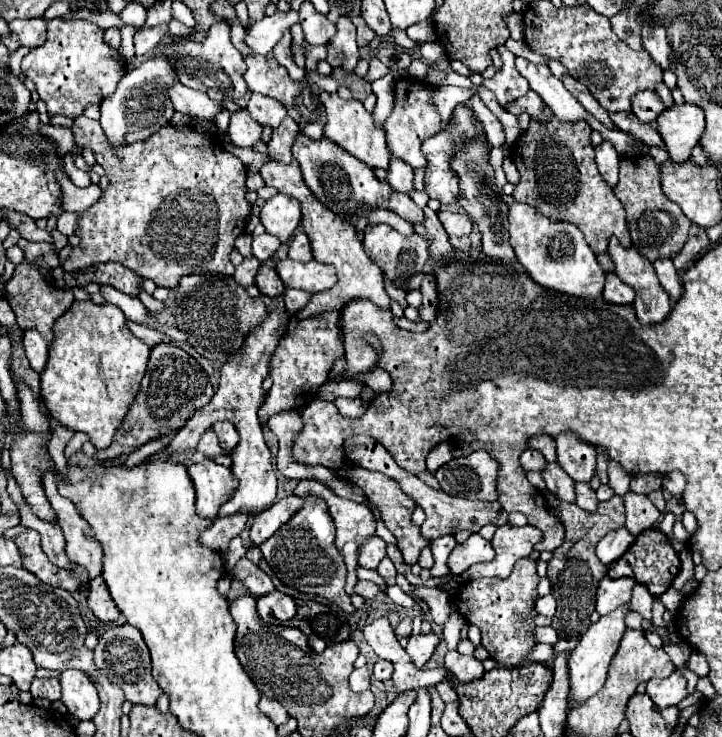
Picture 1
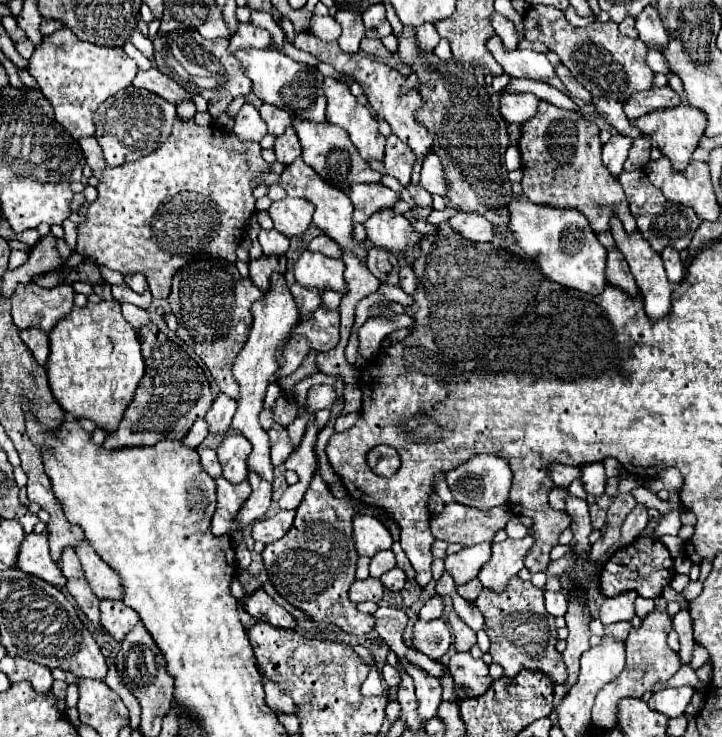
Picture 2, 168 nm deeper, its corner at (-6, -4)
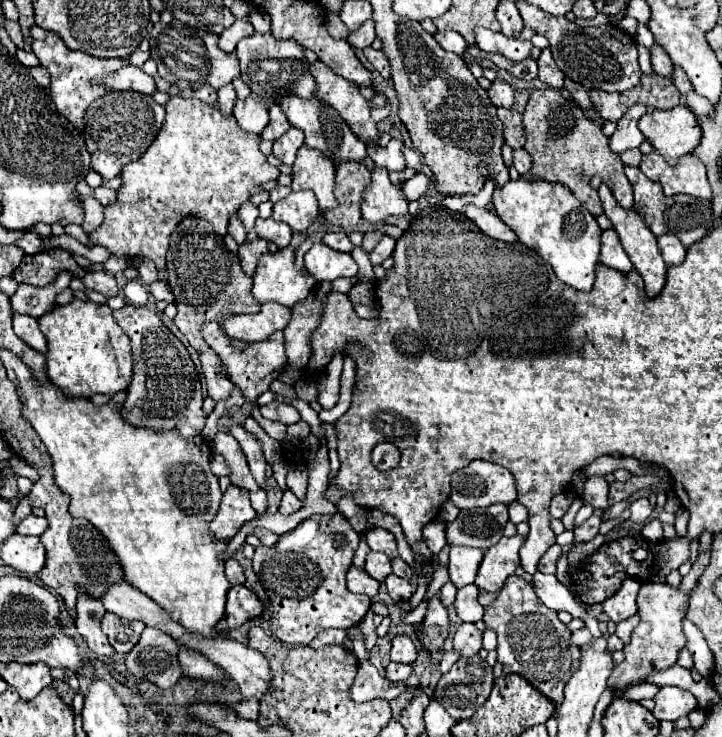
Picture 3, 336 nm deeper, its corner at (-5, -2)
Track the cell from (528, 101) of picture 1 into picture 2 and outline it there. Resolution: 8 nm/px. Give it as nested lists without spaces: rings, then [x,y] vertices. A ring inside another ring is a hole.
[[[502,92],[500,94],[502,118],[508,124],[522,124],[536,114],[538,102],[540,102],[540,98],[534,94],[528,94],[528,92],[518,92],[518,94]]]

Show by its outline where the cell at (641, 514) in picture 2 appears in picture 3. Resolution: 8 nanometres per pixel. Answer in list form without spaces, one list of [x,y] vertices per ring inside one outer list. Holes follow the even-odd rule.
[[[639,498],[631,504],[631,516],[629,516],[629,522],[635,522],[635,524],[643,524],[649,520],[649,516],[653,514],[653,508],[649,504],[647,498]]]

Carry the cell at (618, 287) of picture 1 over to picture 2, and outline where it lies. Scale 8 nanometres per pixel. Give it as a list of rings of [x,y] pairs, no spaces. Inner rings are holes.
[[[618,248],[608,250],[608,262],[606,262],[606,280],[608,284],[624,290],[626,294],[638,294],[638,286],[628,270],[628,264]]]

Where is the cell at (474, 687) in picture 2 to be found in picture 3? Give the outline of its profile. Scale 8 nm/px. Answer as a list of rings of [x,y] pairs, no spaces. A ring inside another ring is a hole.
[[[479,656],[459,658],[449,674],[441,676],[435,688],[435,698],[445,710],[457,718],[471,718],[487,700],[493,688],[493,670]]]

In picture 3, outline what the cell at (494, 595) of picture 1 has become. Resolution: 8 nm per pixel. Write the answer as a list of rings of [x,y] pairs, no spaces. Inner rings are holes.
[[[509,576],[497,598],[485,608],[483,622],[497,632],[497,660],[503,664],[505,674],[519,674],[541,690],[549,700],[559,704],[563,700],[563,688],[579,666],[581,650],[569,644],[571,632],[559,622],[557,612],[545,608],[533,586],[521,576]]]

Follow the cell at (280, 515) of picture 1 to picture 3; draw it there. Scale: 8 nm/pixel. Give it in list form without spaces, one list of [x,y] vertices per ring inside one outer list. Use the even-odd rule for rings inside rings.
[[[255,528],[253,534],[261,540],[263,546],[273,546],[277,542],[277,534],[271,532],[271,530],[265,530],[265,528]]]

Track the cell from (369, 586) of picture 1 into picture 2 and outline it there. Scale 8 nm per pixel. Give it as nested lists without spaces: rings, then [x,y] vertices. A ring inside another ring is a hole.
[[[366,578],[366,580],[356,580],[352,586],[350,586],[350,600],[352,602],[366,602],[366,600],[372,600],[372,602],[380,602],[382,600],[382,592],[384,592],[384,586],[378,578]]]

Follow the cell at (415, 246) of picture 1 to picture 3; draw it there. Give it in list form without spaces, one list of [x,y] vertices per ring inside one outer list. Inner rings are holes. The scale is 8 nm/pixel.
[[[375,168],[371,176],[373,184],[365,190],[361,202],[363,220],[371,226],[383,226],[391,216],[407,216],[409,202],[401,196],[401,188],[391,184],[387,170]]]

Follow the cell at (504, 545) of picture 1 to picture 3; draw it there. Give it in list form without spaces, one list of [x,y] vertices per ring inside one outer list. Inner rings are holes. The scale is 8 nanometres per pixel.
[[[515,534],[511,538],[503,536],[495,546],[485,550],[475,584],[487,592],[499,592],[507,576],[511,576],[519,566],[521,546],[523,546],[523,538]]]

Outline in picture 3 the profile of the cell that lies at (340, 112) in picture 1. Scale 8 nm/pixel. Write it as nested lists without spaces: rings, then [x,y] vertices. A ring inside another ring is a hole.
[[[321,62],[311,64],[309,72],[317,82],[317,98],[333,106],[359,140],[379,142],[377,124],[373,122],[367,100],[359,94],[359,88],[337,76],[329,66]]]

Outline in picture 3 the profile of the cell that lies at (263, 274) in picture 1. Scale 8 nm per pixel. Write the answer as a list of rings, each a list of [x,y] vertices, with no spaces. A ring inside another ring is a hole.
[[[253,240],[253,242],[245,242],[239,246],[239,260],[241,260],[241,268],[245,274],[253,276],[259,264],[259,256],[263,256],[265,252],[269,252],[269,244],[267,240]]]

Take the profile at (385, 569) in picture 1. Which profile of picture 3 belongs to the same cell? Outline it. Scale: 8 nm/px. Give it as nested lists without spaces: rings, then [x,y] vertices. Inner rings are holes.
[[[389,574],[389,576],[385,578],[385,586],[387,586],[389,596],[391,596],[395,602],[407,600],[407,598],[411,598],[411,594],[413,594],[411,584],[409,584],[405,578],[399,578],[399,576],[395,576],[395,574]]]

